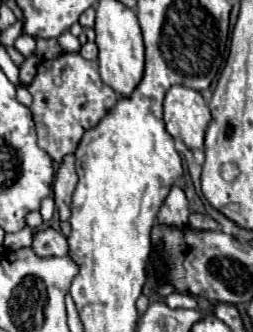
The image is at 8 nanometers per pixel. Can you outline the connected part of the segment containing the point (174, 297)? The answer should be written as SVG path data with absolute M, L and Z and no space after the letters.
M171 293L171 295L167 295L165 297L165 303L171 307L171 309L199 309L197 307L197 301L195 301L195 297L191 297L191 295L187 295L187 293Z

